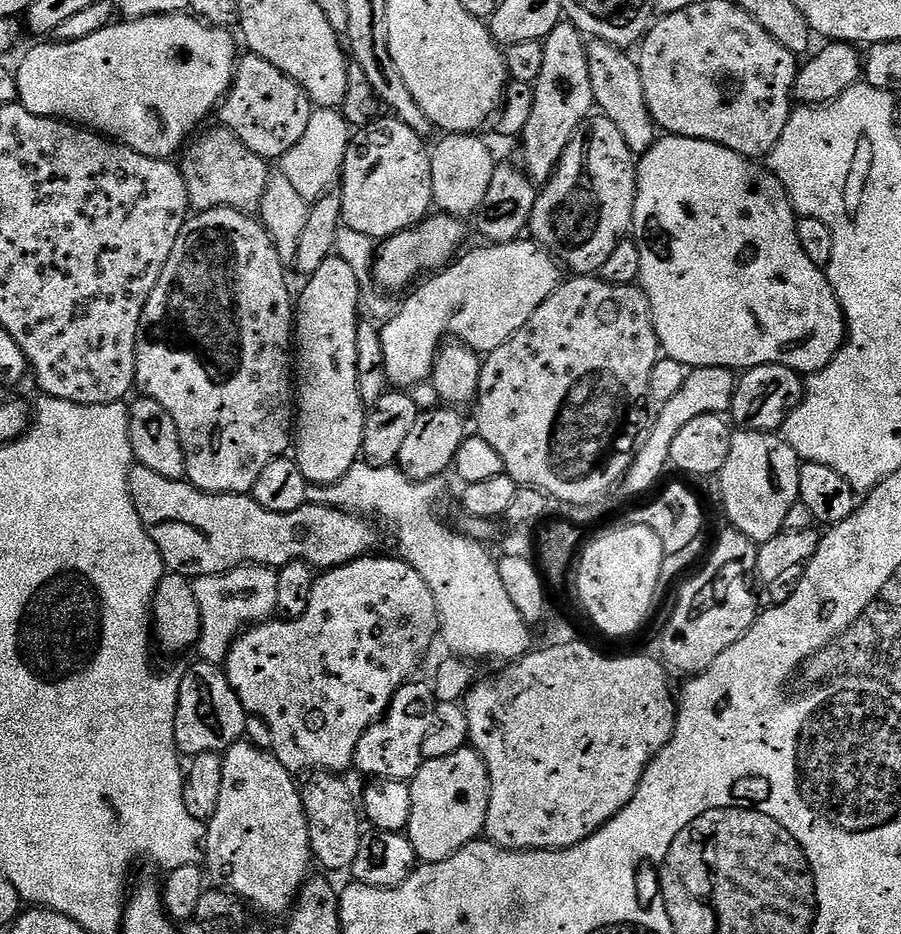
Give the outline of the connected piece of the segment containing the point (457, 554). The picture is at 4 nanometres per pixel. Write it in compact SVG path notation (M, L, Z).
M357 462L354 466L350 466L350 470L346 470L346 474L342 474L342 478L338 478L338 482L334 482L333 484L309 484L306 490L306 498L310 504L325 504L328 508L341 508L344 512L355 512L365 518L375 518L381 525L384 523L385 526L396 535L396 540L400 543L399 555L407 564L414 566L414 570L418 570L418 574L422 574L426 586L430 586L430 590L434 594L438 618L440 619L438 636L441 641L444 639L444 644L452 651L449 653L451 653L453 657L463 658L468 662L473 662L472 660L504 660L500 662L519 660L521 656L527 656L529 652L533 651L533 629L522 618L522 614L518 614L518 609L514 606L514 602L510 602L510 594L506 594L506 589L502 586L502 577L498 574L497 557L495 555L492 557L491 554L484 549L487 547L485 547L481 541L471 540L469 536L464 535L463 531L460 530L451 532L451 530L444 525L444 520L440 517L440 499L444 496L444 482L445 481L440 478L434 480L412 480L398 466L370 466L363 462Z

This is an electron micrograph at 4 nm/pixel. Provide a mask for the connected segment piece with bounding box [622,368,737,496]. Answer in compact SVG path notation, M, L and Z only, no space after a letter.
M693 368L689 371L682 390L670 398L670 402L659 405L657 414L651 421L648 435L644 443L636 452L634 462L630 470L625 474L622 481L622 488L625 488L632 496L640 496L648 492L660 480L660 475L670 464L670 445L674 437L694 418L702 418L702 414L724 414L732 407L734 390L736 389L737 377L730 368Z

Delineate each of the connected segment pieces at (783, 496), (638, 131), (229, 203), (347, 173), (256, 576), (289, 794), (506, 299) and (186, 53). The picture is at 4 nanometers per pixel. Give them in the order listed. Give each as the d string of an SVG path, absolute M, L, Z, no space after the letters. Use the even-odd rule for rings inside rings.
M737 431L732 437L730 458L726 458L726 466L722 466L722 470L718 473L720 492L724 495L724 512L732 523L729 525L758 546L783 532L790 506L794 506L800 499L798 474L801 463L800 456L788 445L783 435L775 432Z
M591 39L587 48L587 62L590 69L591 89L594 90L595 105L621 131L633 155L641 156L648 152L658 138L658 129L646 106L645 90L639 63L628 56L625 49L614 47L605 40Z
M216 126L213 132L199 136L183 149L184 161L178 164L186 182L189 205L196 212L211 208L237 208L240 212L251 213L259 209L262 194L266 194L268 185L269 161L254 154L254 150L247 146L242 146L240 139L223 126Z
M395 118L375 120L353 135L338 188L344 211L342 220L347 228L383 242L394 234L417 227L433 211L432 153L429 145L424 144L427 144L425 137Z
M244 564L222 574L198 576L191 581L191 585L200 615L200 636L194 645L194 652L205 664L223 665L241 632L277 615L278 571L267 568L265 564Z
M241 742L229 748L223 757L222 795L218 798L218 810L214 810L211 820L207 821L207 867L212 867L228 883L225 885L251 907L253 904L260 912L283 917L291 909L304 881L309 879L308 867L314 864L304 797L298 784L296 788L292 781L295 780L293 773L288 772L271 751Z
M531 238L511 240L505 244L485 243L483 247L457 255L447 266L417 283L407 293L409 296L397 310L396 316L389 315L389 320L382 324L380 337L382 354L386 354L389 385L400 390L411 390L416 385L425 383L432 375L436 353L446 338L455 338L481 354L498 350L498 346L502 346L514 334L518 334L526 322L530 322L534 310L538 310L538 306L542 306L542 302L546 302L546 298L550 298L552 291L562 283L562 268L556 257Z
M182 12L143 16L141 20L125 19L120 23L124 24L113 22L107 28L98 30L98 34L90 34L90 38L37 43L40 45L25 54L20 69L17 67L14 72L18 103L30 110L30 114L87 126L91 131L117 140L138 154L159 160L175 157L175 152L177 155L189 143L200 120L217 111L232 87L238 63L238 51L231 36L233 33Z

